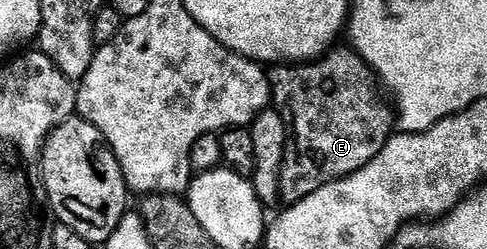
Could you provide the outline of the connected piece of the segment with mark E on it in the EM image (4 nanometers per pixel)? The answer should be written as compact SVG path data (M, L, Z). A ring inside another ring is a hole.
M332 47L318 60L294 66L275 66L269 72L273 104L287 127L287 149L283 155L283 168L279 171L279 187L288 205L304 200L322 184L339 180L342 176L352 176L364 168L383 149L393 132L393 112L387 109L386 102L379 97L380 85L370 63L354 48L339 47Z

